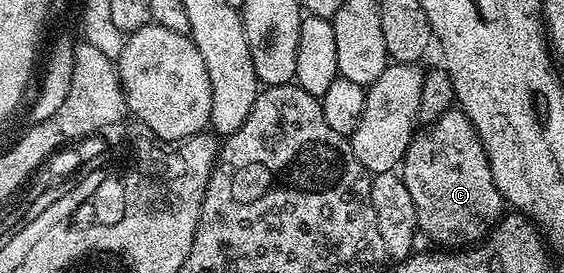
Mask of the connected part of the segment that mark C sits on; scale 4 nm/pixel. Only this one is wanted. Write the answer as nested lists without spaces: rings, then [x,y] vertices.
[[[459,109],[442,113],[423,130],[413,134],[412,143],[408,146],[402,164],[402,178],[406,189],[410,189],[411,200],[414,201],[417,228],[423,234],[425,231],[441,248],[471,248],[481,239],[487,239],[488,232],[500,222],[506,211],[502,193],[498,185],[494,185],[494,173],[490,173],[486,149],[472,122]]]

